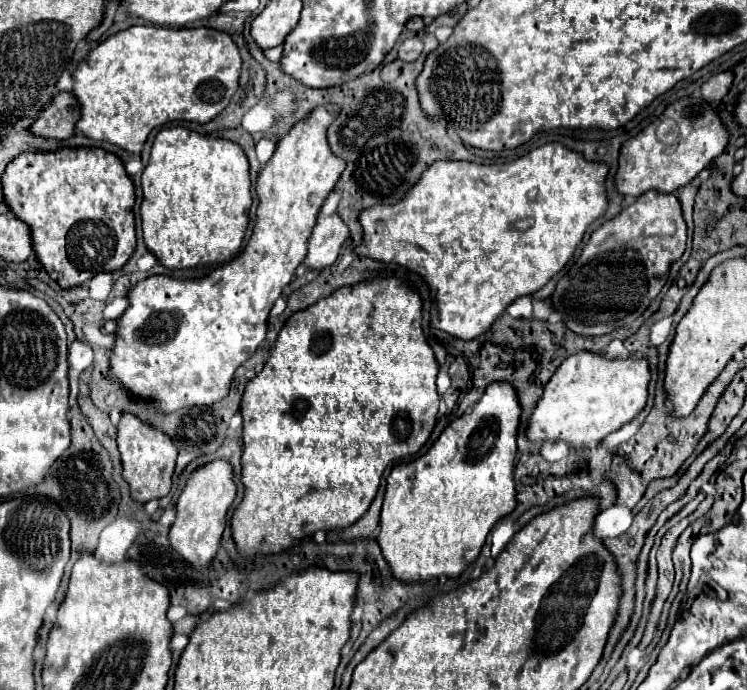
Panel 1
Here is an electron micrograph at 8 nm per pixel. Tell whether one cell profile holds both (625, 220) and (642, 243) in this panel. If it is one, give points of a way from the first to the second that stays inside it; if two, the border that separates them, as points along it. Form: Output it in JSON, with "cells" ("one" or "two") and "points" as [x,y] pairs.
{"cells":"one","points":[[631,238]]}

